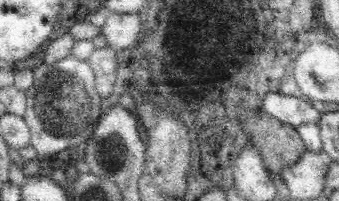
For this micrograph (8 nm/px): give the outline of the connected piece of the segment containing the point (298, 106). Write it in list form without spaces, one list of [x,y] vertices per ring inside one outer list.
[[[269,92],[267,99],[261,101],[261,104],[265,111],[295,127],[308,123],[317,124],[323,115],[323,112],[315,109],[305,97],[299,98],[279,92]]]

